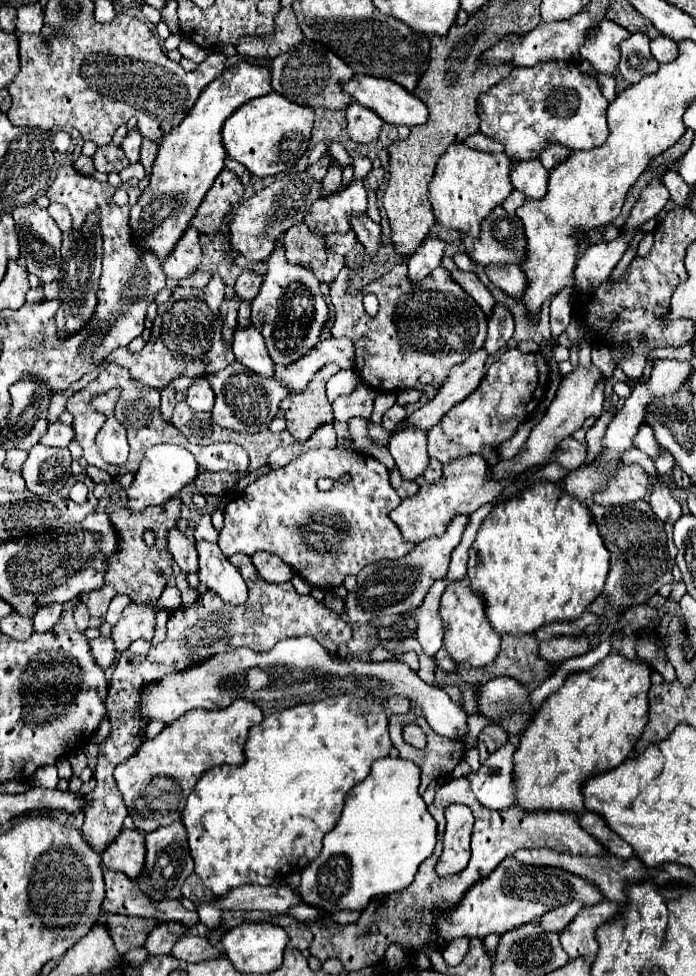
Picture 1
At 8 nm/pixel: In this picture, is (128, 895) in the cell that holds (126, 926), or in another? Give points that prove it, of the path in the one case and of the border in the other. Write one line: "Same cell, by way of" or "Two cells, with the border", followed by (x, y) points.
Two cells, with the border (102, 913), (112, 915), (127, 915), (144, 919), (155, 919), (156, 921), (159, 921), (159, 923)

